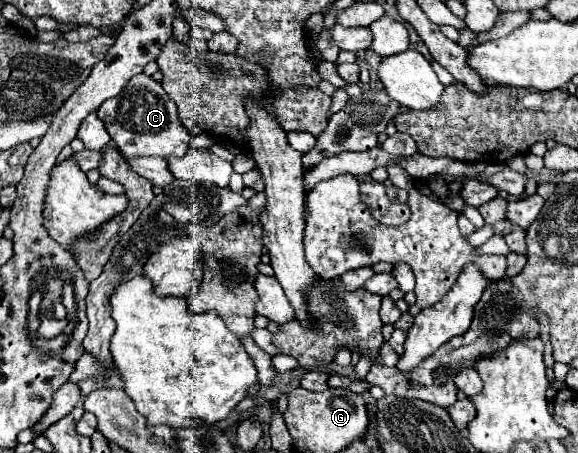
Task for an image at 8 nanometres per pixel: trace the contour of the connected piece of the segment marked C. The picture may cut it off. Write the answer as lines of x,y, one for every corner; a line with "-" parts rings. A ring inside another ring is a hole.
145,74
133,76
115,98
109,98
107,102
103,102
103,106
99,106
97,114
125,158
135,156
167,158
183,156
189,150
191,136
179,122
175,102
167,96
163,86
155,82
151,76

